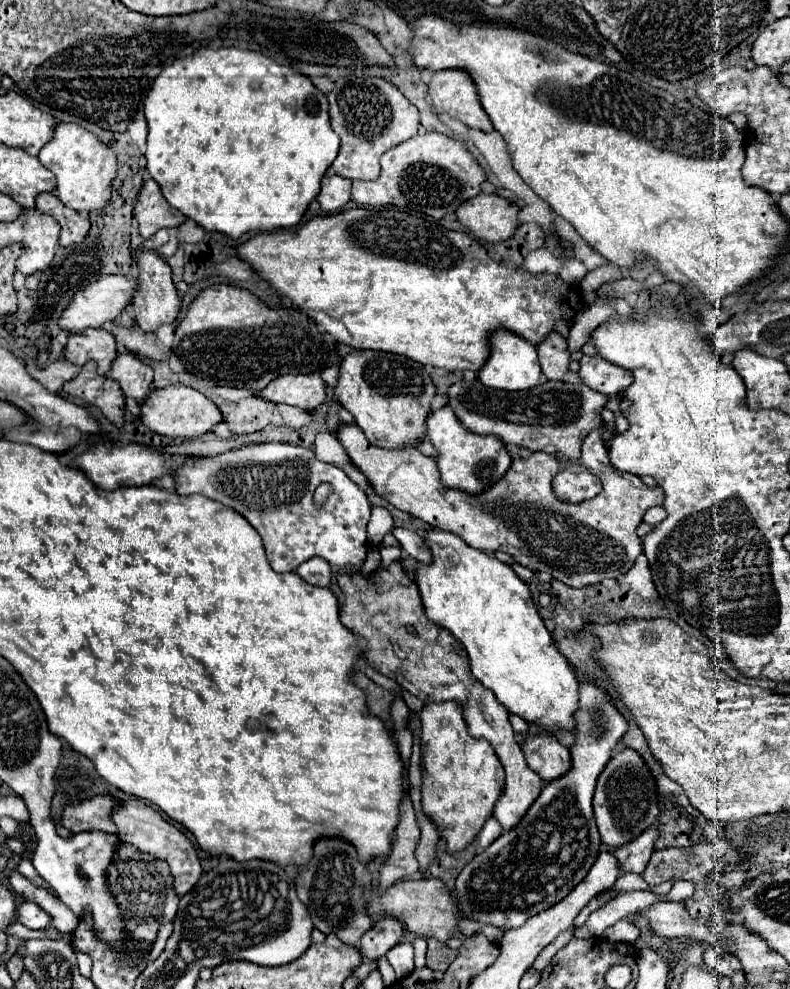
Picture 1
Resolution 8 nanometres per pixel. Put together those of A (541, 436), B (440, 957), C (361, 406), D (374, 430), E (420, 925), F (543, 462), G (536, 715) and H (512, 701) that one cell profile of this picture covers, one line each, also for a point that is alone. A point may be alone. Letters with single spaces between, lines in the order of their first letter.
A
B
C D
E
F
G H

